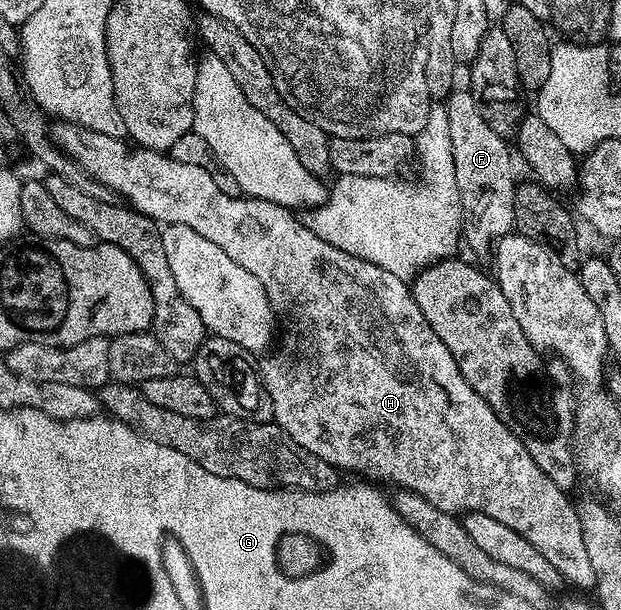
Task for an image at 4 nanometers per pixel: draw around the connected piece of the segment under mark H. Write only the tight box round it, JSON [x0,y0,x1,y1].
[50,121,596,590]

